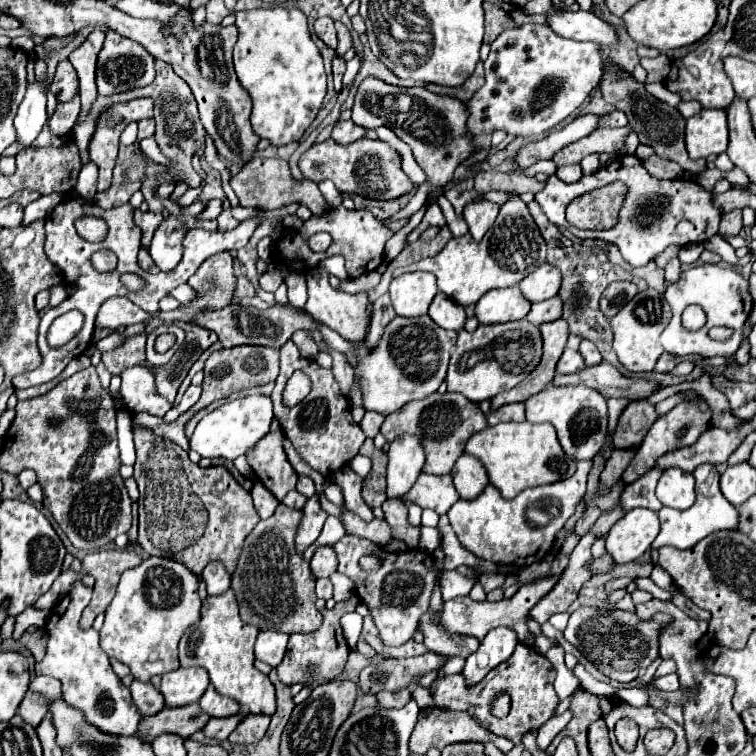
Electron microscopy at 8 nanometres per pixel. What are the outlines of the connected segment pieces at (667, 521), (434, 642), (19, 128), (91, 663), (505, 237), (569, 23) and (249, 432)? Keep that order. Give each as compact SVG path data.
M702 464L694 472L696 478L696 502L692 508L678 512L670 508L662 508L658 512L660 516L660 534L656 536L652 548L662 548L662 546L674 546L674 548L692 548L698 544L704 536L718 532L718 530L738 530L738 510L722 496L720 492L720 474L714 468L714 464Z
M440 588L434 590L430 608L420 618L420 624L418 624L418 630L424 634L424 646L430 652L436 652L440 656L464 656L464 658L476 652L480 642L474 636L464 636L464 634L454 634L454 632L444 630L440 622L432 620L432 612L442 612Z
M34 80L28 84L26 96L20 102L18 114L14 118L14 128L18 132L18 142L24 146L30 146L40 130L48 122L48 112L46 112L46 86L40 80Z
M78 580L72 586L70 594L52 610L52 616L48 618L46 624L46 630L50 634L48 650L46 650L46 658L36 664L36 674L58 678L64 688L64 702L80 710L84 714L84 720L88 720L88 724L92 724L100 732L138 738L138 724L142 720L142 714L134 706L130 690L114 674L108 656L102 652L98 644L98 632L80 630L78 626L82 610L90 602L90 596L92 590Z
M510 194L510 198L500 206L500 214L486 236L476 242L470 234L450 238L440 254L434 258L424 258L412 266L394 270L393 277L404 273L426 270L438 278L438 290L444 292L460 306L476 304L488 290L516 286L524 276L534 272L546 260L546 242L540 236L536 222L532 220L528 206L518 198L518 194Z
M550 8L546 14L546 24L558 36L572 40L592 40L598 42L602 48L608 48L618 40L618 34L602 18L586 10L556 12L554 8Z
M250 394L238 400L232 400L220 408L216 408L214 412L206 414L192 438L190 438L190 448L196 450L200 456L204 458L226 458L226 460L236 460L238 456L244 456L248 450L254 448L254 444L264 438L270 432L270 424L272 424L272 400L268 396L260 396L260 394Z

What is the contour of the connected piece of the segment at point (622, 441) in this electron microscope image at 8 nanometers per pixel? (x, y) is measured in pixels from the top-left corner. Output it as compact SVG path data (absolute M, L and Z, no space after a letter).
M642 400L642 402L632 402L624 414L620 416L620 422L614 432L614 444L618 450L632 450L640 448L644 442L644 436L648 434L650 426L658 420L656 408Z

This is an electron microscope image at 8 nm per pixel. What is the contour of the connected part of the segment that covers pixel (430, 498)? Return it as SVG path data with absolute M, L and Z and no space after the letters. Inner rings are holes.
M420 474L414 488L404 496L404 502L416 504L420 508L430 508L438 512L440 516L446 514L452 504L458 500L458 492L452 484L452 476L430 476L430 474Z

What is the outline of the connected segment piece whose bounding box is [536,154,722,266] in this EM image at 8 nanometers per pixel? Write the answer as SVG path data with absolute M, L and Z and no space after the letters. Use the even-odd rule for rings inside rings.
M620 156L612 164L608 164L604 170L598 170L590 176L582 176L576 184L566 184L560 178L552 176L550 182L546 182L546 188L536 194L536 202L548 216L548 220L556 226L568 228L574 236L586 240L586 238L598 238L606 240L618 246L622 258L632 266L644 266L650 260L654 260L666 246L686 246L692 242L706 242L714 234L718 234L720 224L720 210L712 202L712 194L704 190L698 182L676 178L676 180L658 180L648 174L648 170L642 166L642 162L636 156ZM614 180L622 180L628 186L628 196L624 200L624 206L620 210L620 222L604 232L588 232L578 230L576 226L568 224L564 210L572 198L588 194L592 188L602 188L604 184L610 184Z

